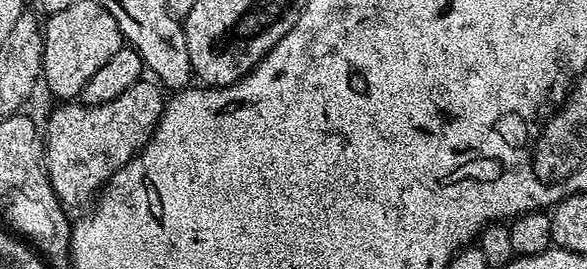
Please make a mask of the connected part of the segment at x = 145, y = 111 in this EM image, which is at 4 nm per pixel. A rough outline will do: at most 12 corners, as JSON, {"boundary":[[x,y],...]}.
{"boundary":[[164,90],[63,103],[45,125],[47,174],[87,205],[147,145]]}

